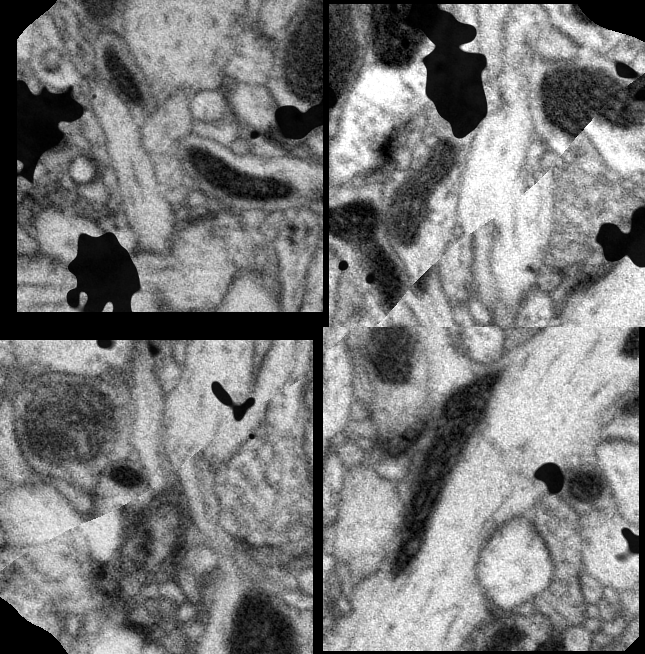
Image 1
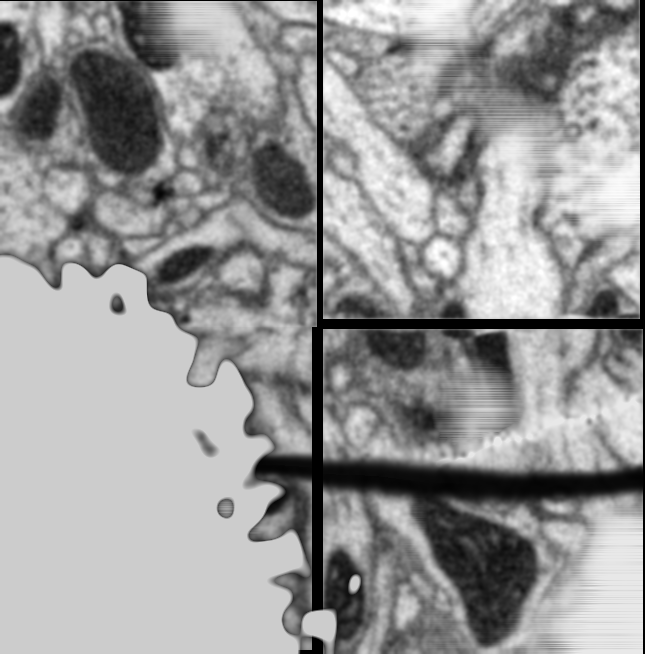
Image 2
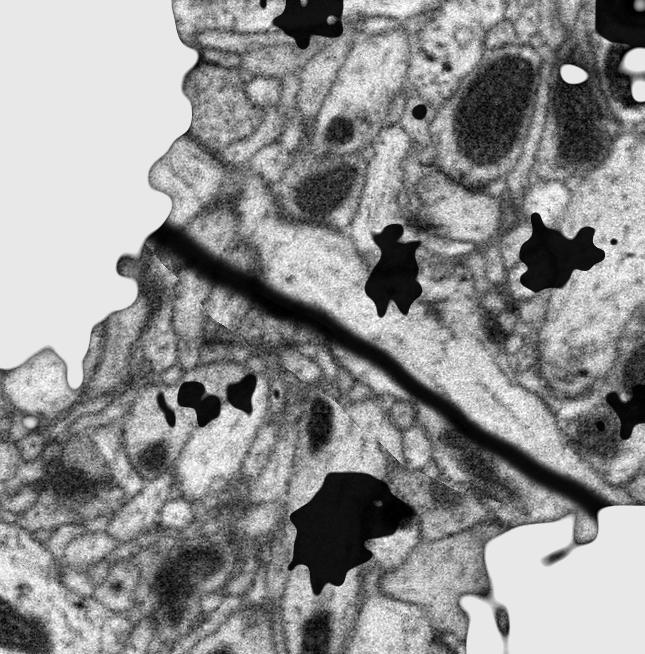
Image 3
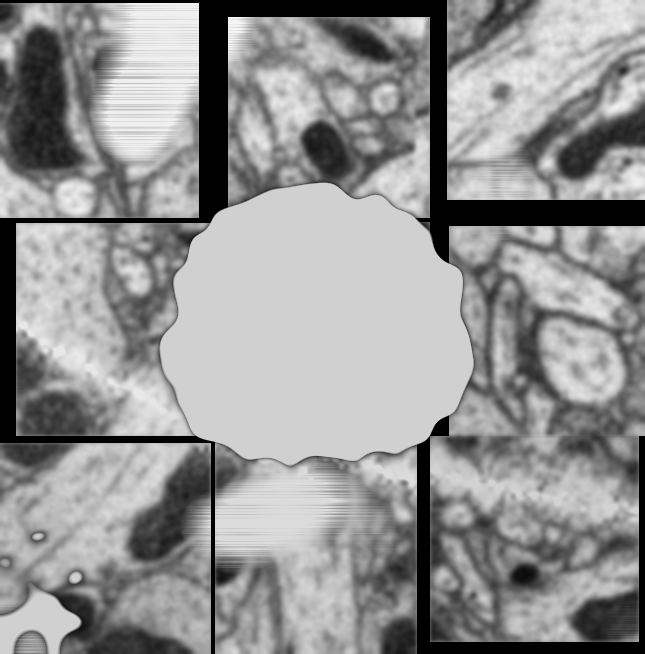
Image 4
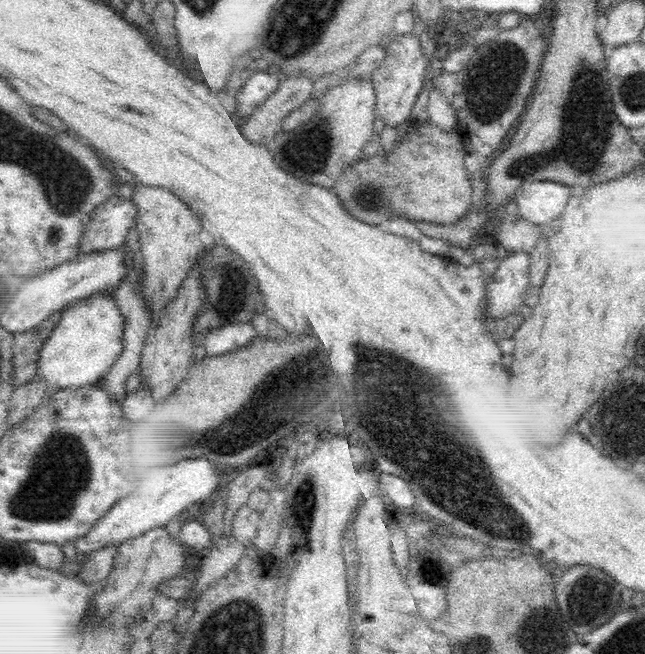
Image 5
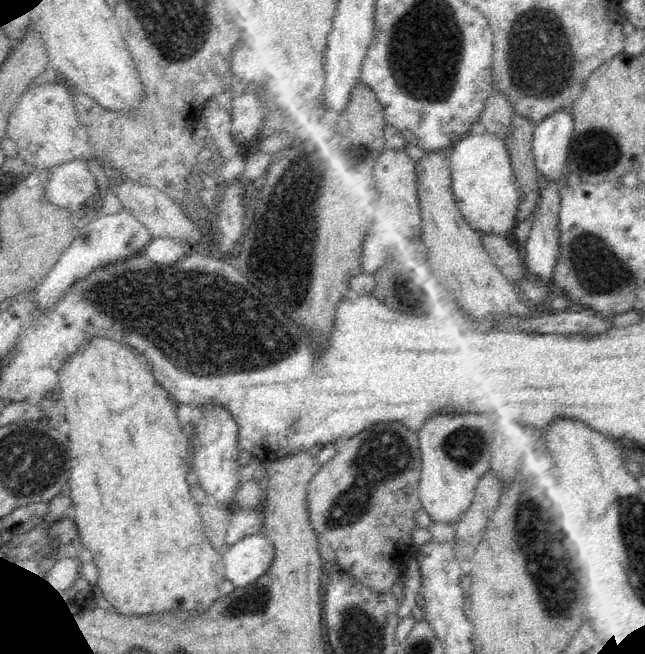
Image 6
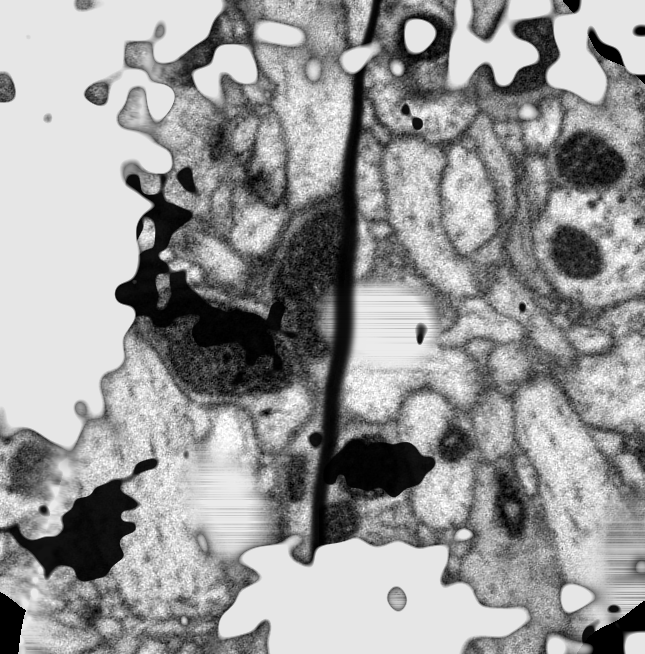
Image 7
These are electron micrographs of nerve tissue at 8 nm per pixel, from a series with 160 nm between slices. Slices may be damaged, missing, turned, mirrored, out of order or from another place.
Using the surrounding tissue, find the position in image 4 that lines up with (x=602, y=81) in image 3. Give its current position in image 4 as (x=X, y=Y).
(x=18, y=76)

